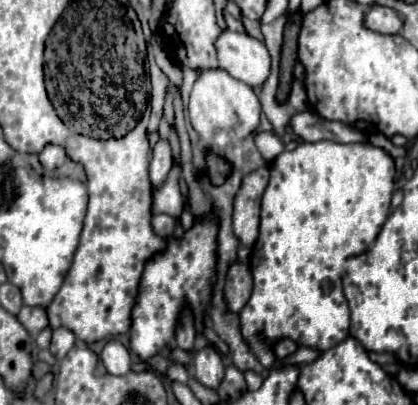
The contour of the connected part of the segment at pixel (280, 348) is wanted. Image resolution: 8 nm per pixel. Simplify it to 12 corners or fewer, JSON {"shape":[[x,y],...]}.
{"shape":[[289,338],[275,344],[279,360],[291,356],[297,344]]}

